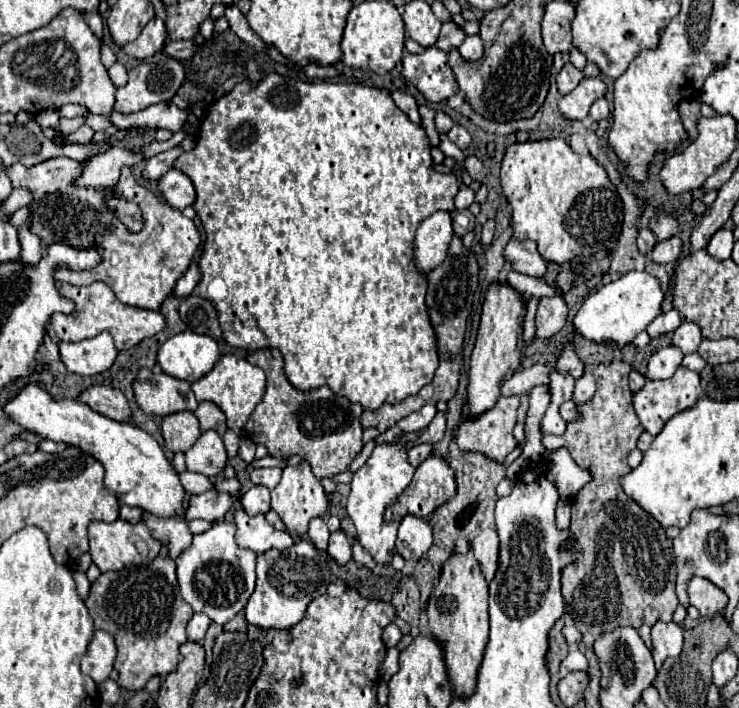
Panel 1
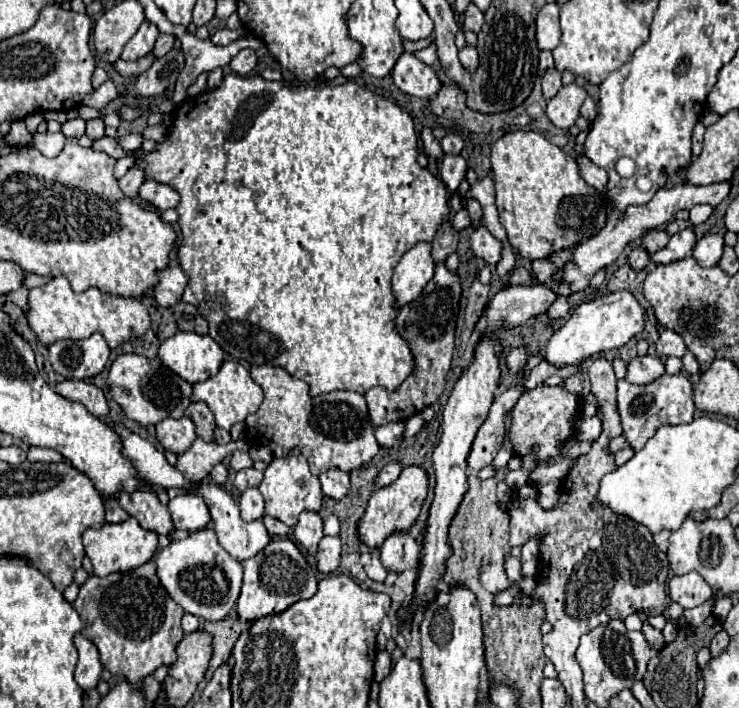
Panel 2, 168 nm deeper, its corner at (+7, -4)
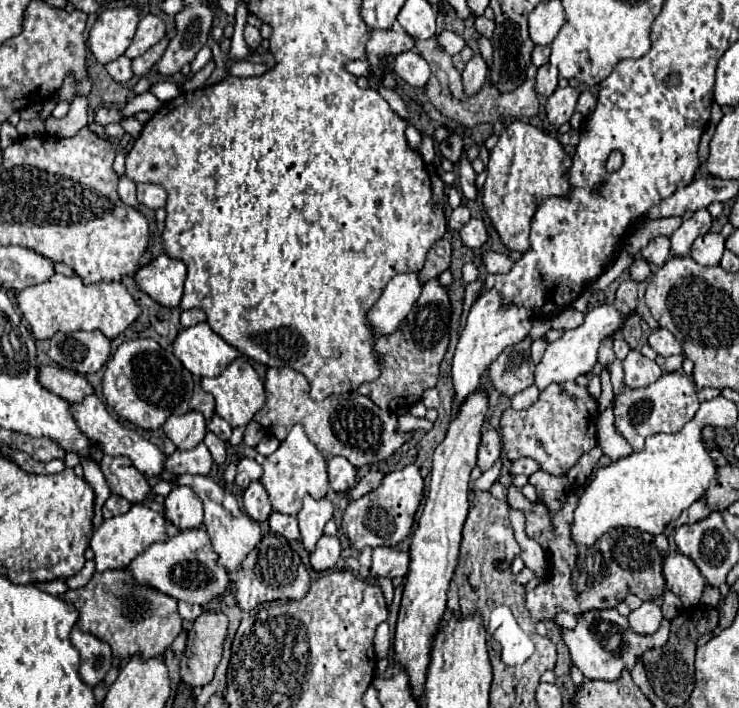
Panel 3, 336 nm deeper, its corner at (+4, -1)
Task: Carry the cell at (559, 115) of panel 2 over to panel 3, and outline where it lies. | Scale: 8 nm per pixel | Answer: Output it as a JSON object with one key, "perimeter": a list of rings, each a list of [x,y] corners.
{"perimeter":[[[573,87],[557,89],[557,91],[547,99],[547,105],[545,105],[549,123],[553,123],[553,125],[557,125],[557,127],[569,123],[571,115],[575,113],[577,99],[579,99],[577,89],[573,89]]]}

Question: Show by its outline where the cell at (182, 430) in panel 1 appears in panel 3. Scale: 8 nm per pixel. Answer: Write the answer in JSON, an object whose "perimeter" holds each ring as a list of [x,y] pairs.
{"perimeter":[[[189,411],[181,417],[169,417],[163,425],[165,435],[175,443],[177,449],[193,449],[203,441],[207,433],[205,417],[199,411]]]}

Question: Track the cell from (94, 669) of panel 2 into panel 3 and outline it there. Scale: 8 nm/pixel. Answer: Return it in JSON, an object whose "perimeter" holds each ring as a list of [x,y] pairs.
{"perimeter":[[[77,627],[71,631],[71,643],[81,653],[81,667],[79,667],[81,679],[89,687],[95,687],[97,683],[103,681],[103,677],[111,669],[113,655],[109,645],[91,633],[79,631]]]}

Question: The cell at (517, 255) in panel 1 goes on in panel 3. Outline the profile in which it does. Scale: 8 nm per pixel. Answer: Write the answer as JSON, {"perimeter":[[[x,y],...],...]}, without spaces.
{"perimeter":[[[471,219],[461,231],[461,241],[469,247],[469,249],[481,249],[487,241],[489,241],[489,233],[487,227],[483,223],[483,219]]]}

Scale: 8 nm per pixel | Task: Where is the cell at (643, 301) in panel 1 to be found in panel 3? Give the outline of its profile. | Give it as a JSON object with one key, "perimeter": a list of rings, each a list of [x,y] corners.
{"perimeter":[[[613,303],[611,305],[597,305],[585,313],[585,321],[577,329],[569,329],[563,333],[561,339],[549,343],[541,363],[535,367],[535,385],[545,389],[549,383],[563,383],[573,381],[577,375],[587,375],[593,365],[597,363],[597,349],[603,339],[613,337],[617,331],[625,327],[627,315],[621,313]]]}

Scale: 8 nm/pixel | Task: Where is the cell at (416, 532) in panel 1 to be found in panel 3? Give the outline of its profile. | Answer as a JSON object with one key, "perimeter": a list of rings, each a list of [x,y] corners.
{"perimeter":[[[377,547],[373,551],[373,565],[371,565],[371,573],[373,577],[377,575],[385,575],[385,577],[405,577],[409,571],[409,553],[401,551],[397,547]]]}

